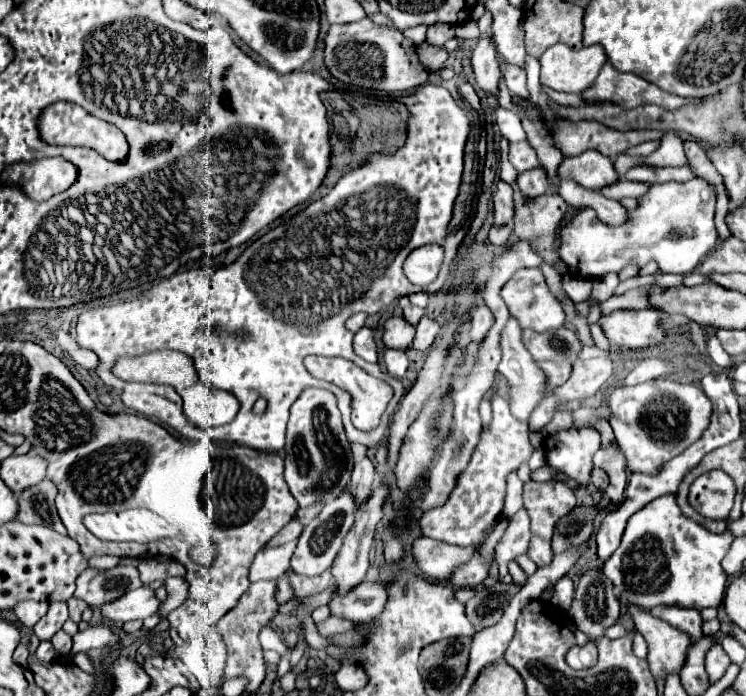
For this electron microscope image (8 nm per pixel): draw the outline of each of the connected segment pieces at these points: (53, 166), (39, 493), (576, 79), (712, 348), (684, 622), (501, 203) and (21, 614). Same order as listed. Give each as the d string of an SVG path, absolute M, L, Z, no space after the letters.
M62 157L43 158L31 164L13 164L3 172L9 184L21 184L33 200L47 200L67 190L77 178L77 168Z
M43 480L43 484L37 484L37 488L29 488L19 496L19 516L17 520L25 524L37 524L53 528L59 534L67 534L57 508L55 508L55 496L57 488L51 480Z
M555 44L543 52L539 62L543 86L557 92L581 94L593 86L607 56L601 46L573 50L565 44Z
M713 334L713 336L709 336L707 338L707 354L709 354L709 358L717 364L717 366L727 366L729 364L729 354L723 350L723 346L721 346L721 342L719 342L719 338Z
M659 604L651 610L651 614L665 620L665 622L669 622L675 628L687 632L691 636L691 642L695 642L703 636L703 632L701 632L703 620L701 620L699 610L695 610L695 608L679 608L679 606Z
M499 182L497 192L493 196L493 208L495 208L495 226L507 226L515 214L515 206L513 206L513 190L509 184Z
M23 600L23 602L19 602L19 604L13 608L13 612L15 612L15 616L19 618L19 622L23 622L27 628L31 628L31 626L35 626L35 624L39 622L39 618L47 612L47 608L49 608L47 602Z

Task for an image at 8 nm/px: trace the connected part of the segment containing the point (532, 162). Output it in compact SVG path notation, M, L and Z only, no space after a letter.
M513 142L509 146L509 162L515 166L517 172L527 172L541 166L535 150L527 142Z

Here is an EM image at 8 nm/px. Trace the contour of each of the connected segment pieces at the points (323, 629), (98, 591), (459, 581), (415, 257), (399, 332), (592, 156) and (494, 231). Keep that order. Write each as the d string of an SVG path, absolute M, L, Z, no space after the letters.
M327 618L325 622L317 624L317 632L321 636L333 636L333 634L341 634L341 632L349 632L353 630L353 622L347 620L337 620L337 618Z
M117 566L107 572L87 568L77 578L75 598L85 600L91 608L99 608L139 586L141 580L135 566Z
M479 552L469 560L469 564L465 564L463 568L459 568L459 572L455 572L451 576L451 584L461 586L461 588L475 588L479 586L485 578L489 576L489 566L481 560Z
M425 244L413 250L403 266L405 276L415 285L426 286L432 283L439 274L443 254L443 246L439 244Z
M393 316L385 322L383 342L387 344L387 348L407 350L413 346L413 340L415 340L415 326L407 324L407 320Z
M583 152L573 158L565 158L559 166L561 180L575 180L585 188L601 190L619 182L619 174L613 160L599 152Z
M491 228L491 232L489 232L489 240L491 240L491 244L495 244L497 248L501 248L503 244L507 244L507 240L511 238L511 228Z

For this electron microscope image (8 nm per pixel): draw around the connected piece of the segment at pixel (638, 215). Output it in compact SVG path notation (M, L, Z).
M701 178L689 182L653 184L637 198L637 208L627 210L627 220L621 226L601 222L591 208L579 210L561 228L559 256L569 272L577 278L601 278L609 272L619 274L625 266L643 268L655 262L661 272L683 274L691 272L707 252L715 250L715 188Z

